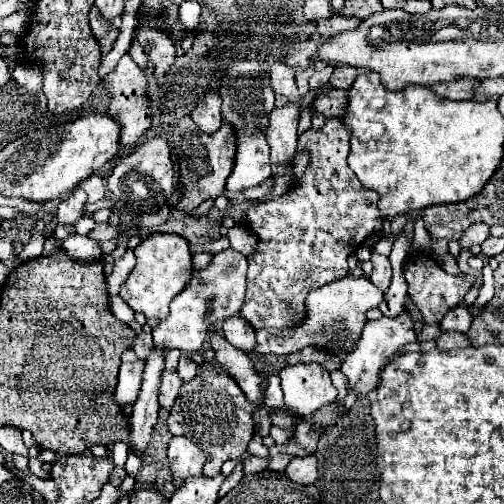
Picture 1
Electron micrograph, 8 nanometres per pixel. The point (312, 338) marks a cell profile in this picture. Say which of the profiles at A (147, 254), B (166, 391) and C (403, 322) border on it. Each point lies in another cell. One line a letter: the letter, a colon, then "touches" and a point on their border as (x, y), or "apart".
A: apart
B: apart
C: touches (357, 342)

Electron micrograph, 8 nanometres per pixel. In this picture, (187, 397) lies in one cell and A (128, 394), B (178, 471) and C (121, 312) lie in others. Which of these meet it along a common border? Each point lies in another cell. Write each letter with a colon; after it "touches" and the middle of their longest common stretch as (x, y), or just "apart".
A: apart
B: touches (198, 446)
C: apart

